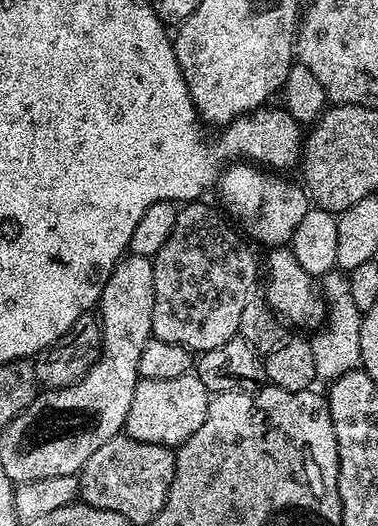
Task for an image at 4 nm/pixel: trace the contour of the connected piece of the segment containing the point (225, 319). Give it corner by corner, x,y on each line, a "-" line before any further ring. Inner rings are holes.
192,201
178,208
177,221
174,222
173,232
169,235
169,239
165,241
165,245
163,245
152,258
152,263
154,265
154,303
153,313
151,314
152,336
159,340
180,344
193,353
202,353
209,349
215,349
218,345
223,345
227,341
236,338
243,307
245,307
246,303
251,299
251,291
257,279
257,261
254,253
245,243
247,241
242,238
236,231
236,228
228,221
228,218
217,207
215,209
206,203
205,201

